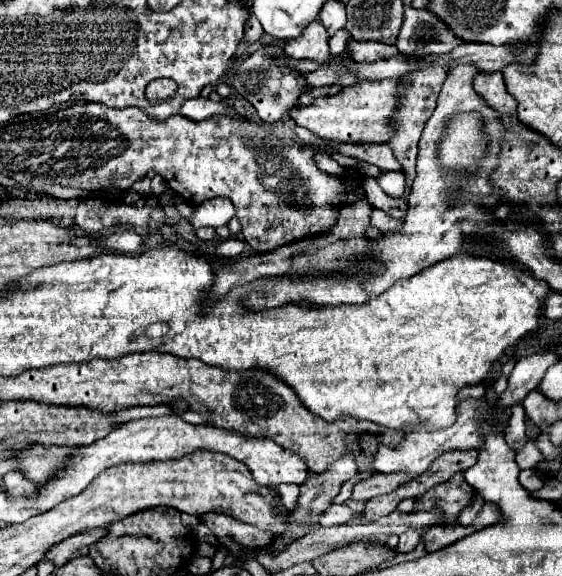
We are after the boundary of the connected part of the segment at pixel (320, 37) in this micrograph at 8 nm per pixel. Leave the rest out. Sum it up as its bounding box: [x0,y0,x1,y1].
[285,22,331,62]

